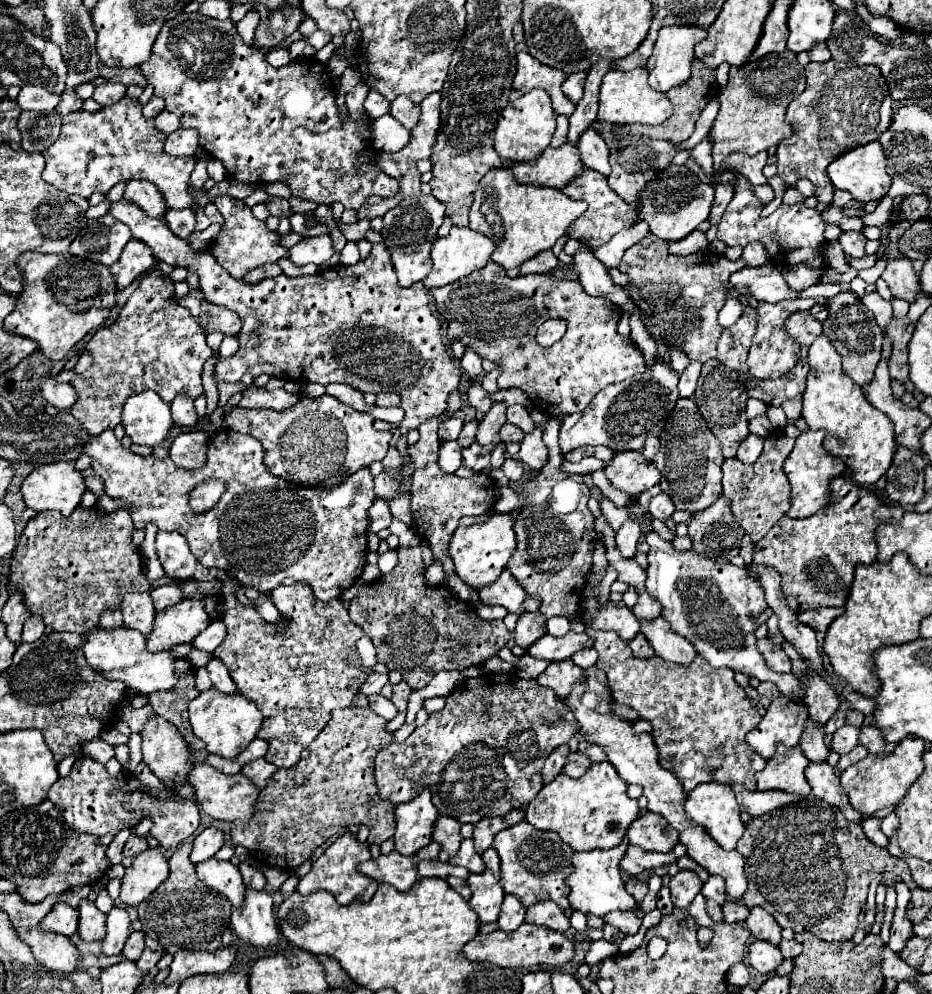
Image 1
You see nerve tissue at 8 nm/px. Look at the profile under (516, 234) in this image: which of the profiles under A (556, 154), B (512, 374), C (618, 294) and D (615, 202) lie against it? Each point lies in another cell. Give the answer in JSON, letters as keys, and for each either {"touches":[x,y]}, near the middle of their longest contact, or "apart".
{"A":{"touches":[529,184]},"B":{"touches":[498,264]},"C":"apart","D":{"touches":[581,214]}}

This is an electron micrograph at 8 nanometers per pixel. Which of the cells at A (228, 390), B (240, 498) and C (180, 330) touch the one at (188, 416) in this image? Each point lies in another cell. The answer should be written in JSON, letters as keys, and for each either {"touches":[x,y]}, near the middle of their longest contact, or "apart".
{"A":"apart","B":"apart","C":{"touches":[182,393]}}

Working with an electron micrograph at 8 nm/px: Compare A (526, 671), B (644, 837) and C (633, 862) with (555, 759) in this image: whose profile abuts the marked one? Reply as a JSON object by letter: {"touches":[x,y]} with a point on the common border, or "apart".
{"A":"apart","B":"apart","C":"apart"}

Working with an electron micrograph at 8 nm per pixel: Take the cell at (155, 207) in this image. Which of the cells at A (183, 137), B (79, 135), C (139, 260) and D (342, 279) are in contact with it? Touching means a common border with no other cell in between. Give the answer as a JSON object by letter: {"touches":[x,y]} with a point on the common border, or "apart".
{"A":"apart","B":{"touches":[156,188]},"C":"apart","D":{"touches":[142,209]}}

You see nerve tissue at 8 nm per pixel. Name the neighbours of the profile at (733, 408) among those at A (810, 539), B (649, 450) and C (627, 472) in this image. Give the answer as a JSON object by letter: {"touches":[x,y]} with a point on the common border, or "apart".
{"A":"apart","B":"apart","C":"apart"}

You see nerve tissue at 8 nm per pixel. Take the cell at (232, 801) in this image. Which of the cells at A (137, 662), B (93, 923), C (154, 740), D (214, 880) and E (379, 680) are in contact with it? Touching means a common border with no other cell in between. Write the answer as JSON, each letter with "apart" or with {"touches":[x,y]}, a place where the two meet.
{"A":"apart","B":"apart","C":{"touches":[189,772]},"D":"apart","E":"apart"}

